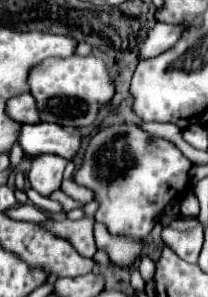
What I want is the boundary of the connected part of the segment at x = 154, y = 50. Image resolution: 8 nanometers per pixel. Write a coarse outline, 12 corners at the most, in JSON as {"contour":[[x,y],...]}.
{"contour":[[157,23],[137,51],[139,59],[165,53],[181,37],[181,25]]}

